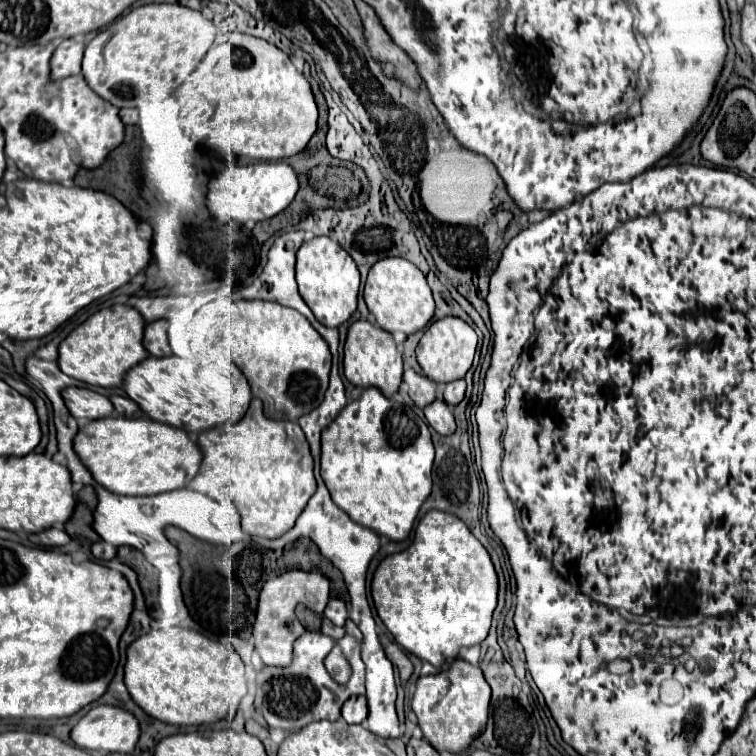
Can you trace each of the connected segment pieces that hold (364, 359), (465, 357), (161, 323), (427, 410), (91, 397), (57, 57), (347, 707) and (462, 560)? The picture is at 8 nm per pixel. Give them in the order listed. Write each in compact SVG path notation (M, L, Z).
M358 319L348 329L348 339L344 345L344 377L352 385L360 387L378 387L386 397L392 397L402 381L402 355L396 341L388 331L376 327L370 321Z
M450 315L450 317L442 317L442 319L434 321L432 325L428 325L424 329L424 335L416 347L416 359L426 377L430 377L432 381L438 381L438 383L448 383L448 381L462 379L466 375L466 371L472 365L476 345L478 345L476 331L460 317Z
M158 319L158 321L146 325L144 347L146 347L146 351L150 355L154 355L154 357L166 357L166 355L170 355L166 329L168 329L168 321L166 319Z
M432 401L430 405L424 407L424 415L430 423L430 427L440 433L440 435L452 435L456 431L456 423L454 423L454 415L452 409L444 403L444 401Z
M68 387L62 391L64 403L76 419L102 419L114 413L114 407L108 397L94 393L84 387Z
M74 39L62 41L50 59L50 79L60 81L70 75L80 73L80 61L84 53L84 43L76 43Z
M350 697L342 707L342 717L346 723L362 723L366 719L366 697Z
M428 511L416 527L412 545L380 561L372 577L374 607L386 629L408 653L432 663L434 667L442 667L446 659L454 659L460 647L472 647L486 639L492 611L498 601L496 595L498 577L488 551L458 517L444 511Z

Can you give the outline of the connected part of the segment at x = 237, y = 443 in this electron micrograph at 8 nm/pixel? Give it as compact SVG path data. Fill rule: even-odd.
M256 397L236 425L218 425L200 433L198 447L202 449L202 473L192 479L190 487L202 493L208 487L208 497L234 501L242 519L242 531L248 535L280 537L294 527L316 491L314 461L300 425L264 417L262 401Z

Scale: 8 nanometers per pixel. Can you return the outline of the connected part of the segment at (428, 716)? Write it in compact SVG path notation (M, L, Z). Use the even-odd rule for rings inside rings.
M456 659L448 669L442 669L436 675L420 677L416 681L412 709L418 717L418 725L424 737L436 751L462 753L472 743L472 739L486 727L490 709L490 687L480 667Z

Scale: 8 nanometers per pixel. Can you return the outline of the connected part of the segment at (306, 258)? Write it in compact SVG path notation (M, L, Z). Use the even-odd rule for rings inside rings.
M312 237L296 253L296 283L304 303L326 327L338 327L356 311L360 273L352 257L330 237Z

